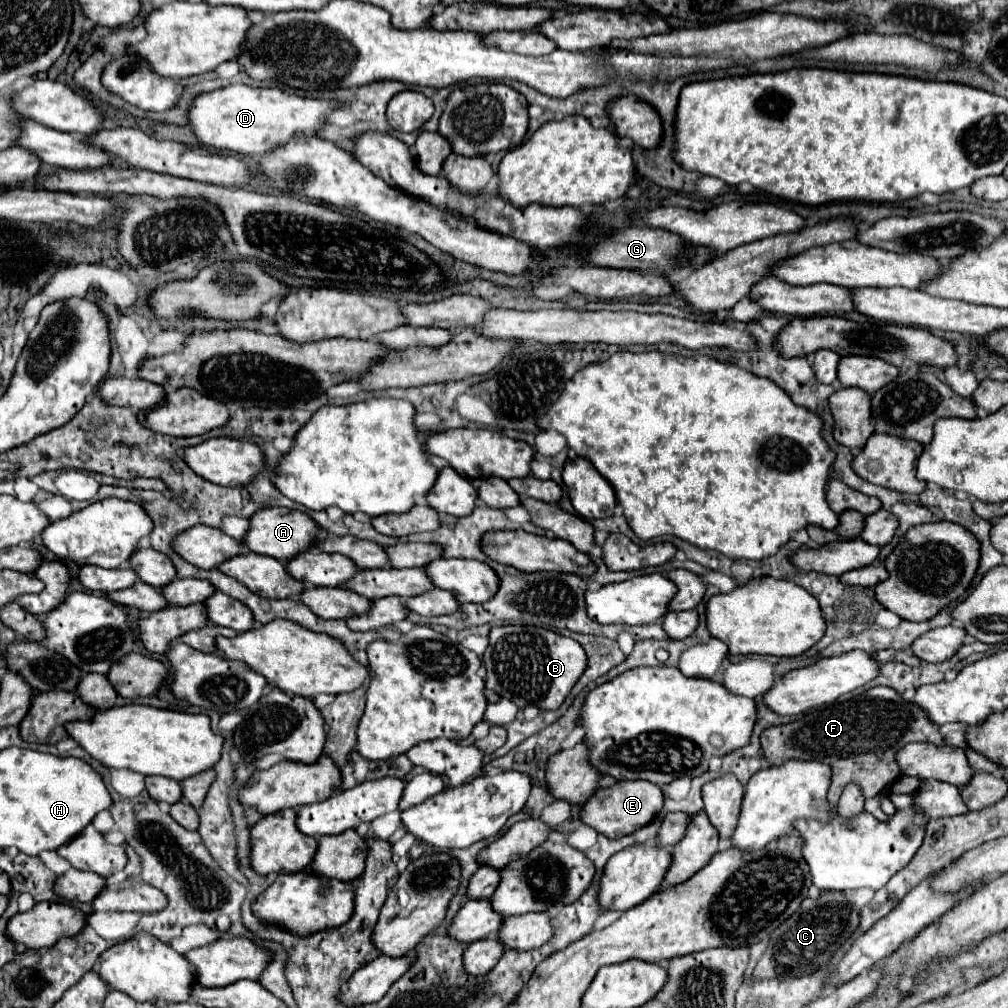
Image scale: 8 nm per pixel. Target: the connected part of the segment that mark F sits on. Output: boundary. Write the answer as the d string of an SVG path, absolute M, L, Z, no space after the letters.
M875 686L867 692L863 692L861 696L855 696L847 702L839 702L839 704L833 704L833 706L827 706L821 710L813 710L801 718L803 720L767 728L761 734L763 756L769 762L769 766L781 766L787 760L819 760L823 764L829 764L833 774L831 774L831 786L829 786L827 800L831 806L837 806L839 796L849 782L859 784L865 798L873 798L875 794L879 794L887 786L891 786L897 780L897 776L901 776L899 766L895 762L895 754L905 744L909 744L909 742L943 744L943 736L939 734L937 726L931 726L931 722L925 718L925 714L921 714L921 710L917 710L917 706L913 706L911 702L905 702L895 690L889 690L887 686Z

